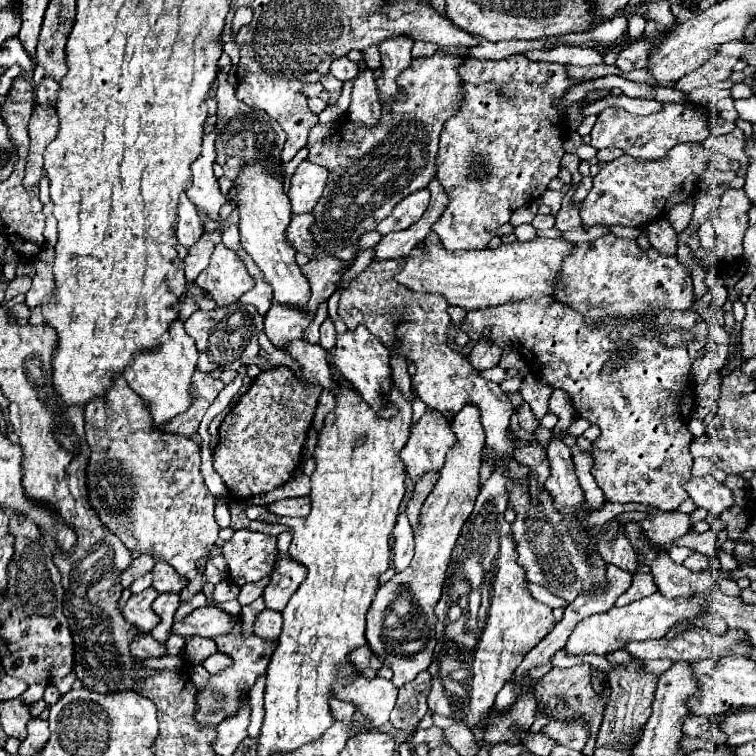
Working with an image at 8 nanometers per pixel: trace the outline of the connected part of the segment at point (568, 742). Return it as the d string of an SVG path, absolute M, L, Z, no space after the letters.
M582 717L574 721L550 721L542 731L556 739L556 743L576 751L582 751L590 739L590 725Z

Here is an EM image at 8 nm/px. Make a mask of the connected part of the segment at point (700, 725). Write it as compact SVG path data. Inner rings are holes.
M690 715L690 719L684 721L684 733L688 737L698 737L704 741L716 741L716 745L726 743L726 733L720 731L718 727L712 727L710 719L698 717L698 715Z

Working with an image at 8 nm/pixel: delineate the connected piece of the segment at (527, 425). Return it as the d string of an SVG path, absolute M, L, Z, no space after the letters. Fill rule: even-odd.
M524 401L522 405L517 409L517 411L519 415L520 427L531 433L532 435L536 435L536 429L540 427L540 423L532 414L528 403Z

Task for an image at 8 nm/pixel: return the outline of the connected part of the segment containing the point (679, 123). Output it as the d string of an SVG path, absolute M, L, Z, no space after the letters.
M662 103L660 113L638 116L621 108L608 108L602 111L592 129L592 147L620 147L626 155L638 159L660 159L672 147L684 141L702 143L710 135L710 117L700 107L690 107L688 103Z

